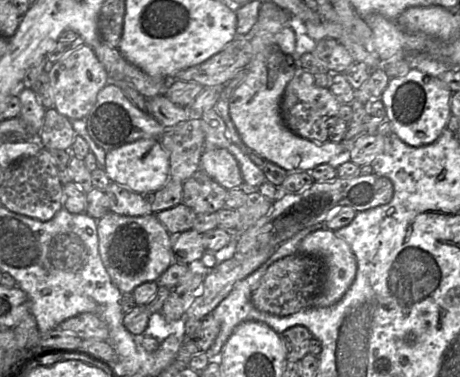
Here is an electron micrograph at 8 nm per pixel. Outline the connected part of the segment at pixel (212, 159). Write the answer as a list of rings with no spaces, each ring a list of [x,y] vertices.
[[[225,148],[205,149],[200,160],[200,169],[227,190],[243,186],[240,166]]]

